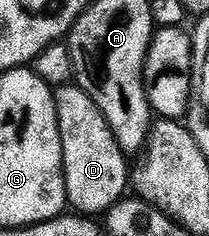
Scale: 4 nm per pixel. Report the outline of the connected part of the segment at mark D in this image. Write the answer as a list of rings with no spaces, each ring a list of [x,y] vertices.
[[[70,82],[56,89],[53,101],[57,107],[57,125],[61,135],[68,207],[74,213],[89,218],[108,214],[116,204],[121,203],[126,195],[125,187],[131,184],[129,164],[125,161],[128,160],[127,154],[119,142],[115,142],[115,134],[111,134],[107,118],[103,118],[103,110],[99,110],[99,106],[91,102],[91,94],[78,88],[76,83]]]

